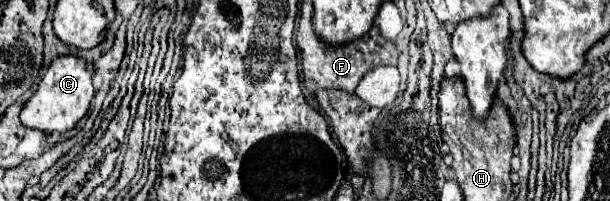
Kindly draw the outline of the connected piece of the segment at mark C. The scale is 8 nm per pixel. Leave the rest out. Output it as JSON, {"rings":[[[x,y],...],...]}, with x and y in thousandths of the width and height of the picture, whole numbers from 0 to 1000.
{"rings":[[[123,269],[93,279],[77,338],[74,378],[64,408],[61,458],[48,488],[48,507],[34,547],[34,607],[48,637],[61,637],[67,657],[110,657],[116,647],[146,547],[149,498],[156,488],[152,358],[143,338],[143,308]]]}

